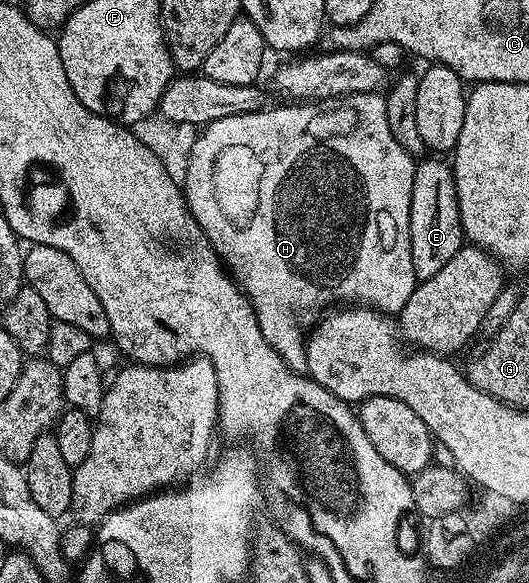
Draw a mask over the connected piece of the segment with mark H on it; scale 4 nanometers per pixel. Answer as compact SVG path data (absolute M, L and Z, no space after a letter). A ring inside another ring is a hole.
M384 94L347 95L336 102L305 101L300 105L291 106L295 107L273 105L263 111L232 115L204 124L194 142L194 148L191 149L183 190L185 204L189 206L189 212L195 217L205 238L212 243L213 250L239 280L241 290L249 296L253 312L257 314L257 324L267 345L271 345L271 349L275 349L275 353L281 355L285 364L293 371L305 373L307 372L305 360L307 329L312 328L318 322L319 316L326 308L330 305L341 305L346 301L352 301L357 305L368 305L393 317L401 312L403 305L407 305L407 297L411 297L411 293L417 288L419 280L415 277L415 269L411 265L411 237L409 236L415 159L391 135L391 125L387 123L387 105Z

